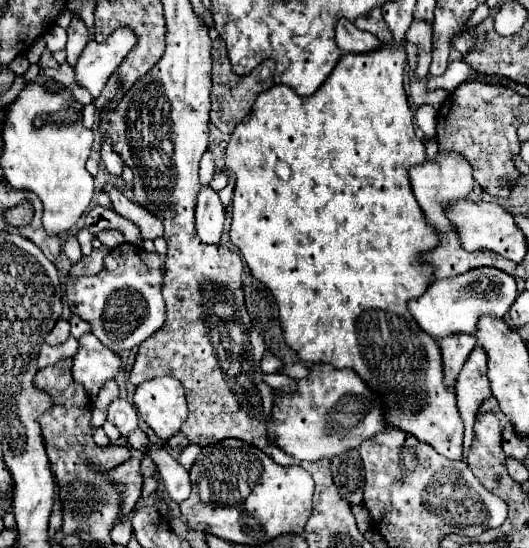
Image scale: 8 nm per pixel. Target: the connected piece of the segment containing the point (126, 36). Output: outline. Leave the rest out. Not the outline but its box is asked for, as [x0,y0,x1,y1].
[74,30,136,98]

